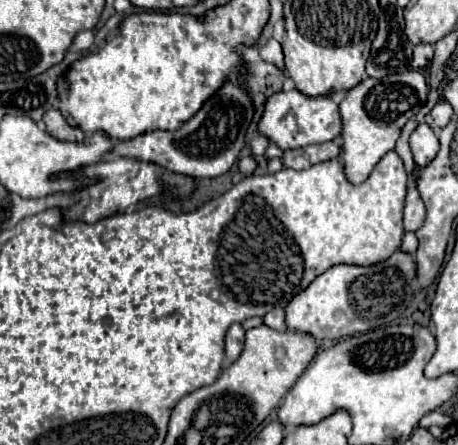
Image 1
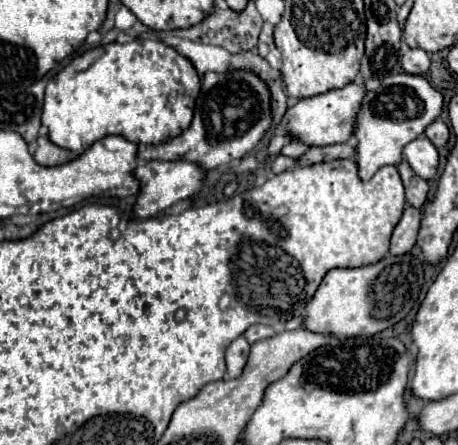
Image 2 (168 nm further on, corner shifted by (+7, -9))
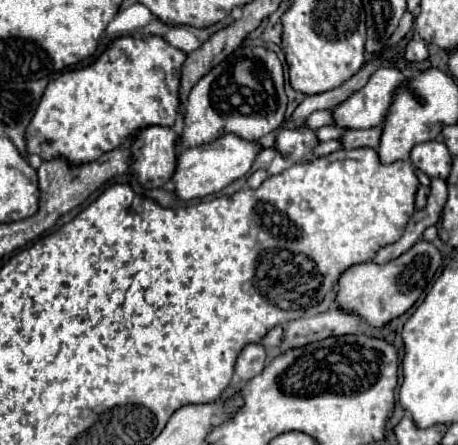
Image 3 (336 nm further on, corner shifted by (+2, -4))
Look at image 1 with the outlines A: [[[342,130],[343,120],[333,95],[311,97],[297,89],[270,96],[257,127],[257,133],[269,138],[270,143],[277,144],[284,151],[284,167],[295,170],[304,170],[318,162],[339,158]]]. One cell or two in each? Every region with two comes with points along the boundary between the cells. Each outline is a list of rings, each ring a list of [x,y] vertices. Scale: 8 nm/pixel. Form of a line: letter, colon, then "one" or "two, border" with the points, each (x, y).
A: two, border (338, 138), (294, 147), (284, 151)

